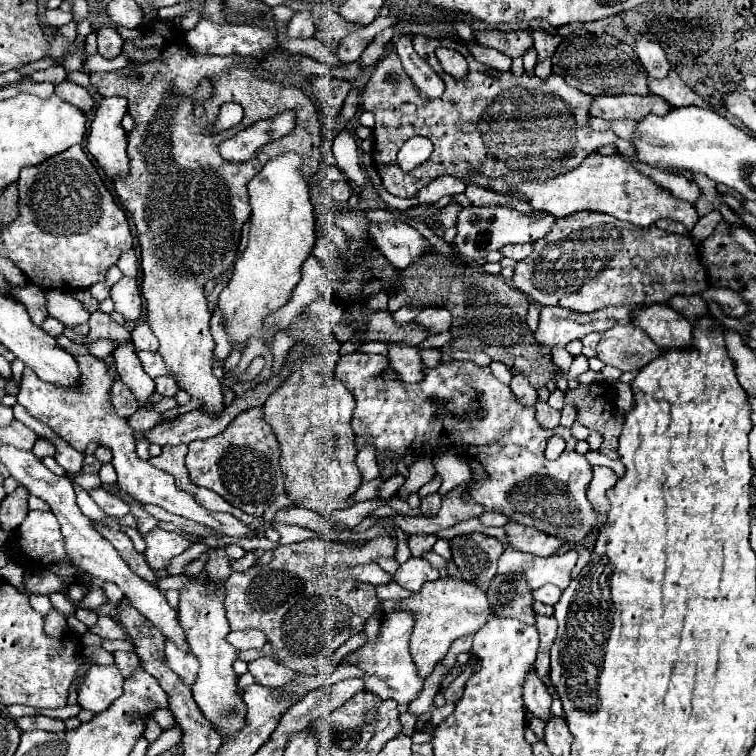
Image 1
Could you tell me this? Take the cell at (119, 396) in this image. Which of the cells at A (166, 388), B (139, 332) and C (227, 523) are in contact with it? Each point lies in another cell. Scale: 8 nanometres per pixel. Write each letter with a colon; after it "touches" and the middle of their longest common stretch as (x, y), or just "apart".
A: apart
B: apart
C: touches (113, 403)

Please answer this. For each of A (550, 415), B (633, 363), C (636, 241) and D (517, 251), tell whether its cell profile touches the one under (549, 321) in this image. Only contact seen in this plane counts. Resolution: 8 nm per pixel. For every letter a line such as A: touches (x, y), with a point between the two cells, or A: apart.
A: apart
B: touches (615, 325)
C: touches (589, 311)
D: apart

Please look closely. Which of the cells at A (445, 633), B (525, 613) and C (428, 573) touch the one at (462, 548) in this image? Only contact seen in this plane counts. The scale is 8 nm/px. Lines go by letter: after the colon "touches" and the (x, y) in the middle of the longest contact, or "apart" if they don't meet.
A: touches (473, 582)
B: touches (490, 581)
C: apart

